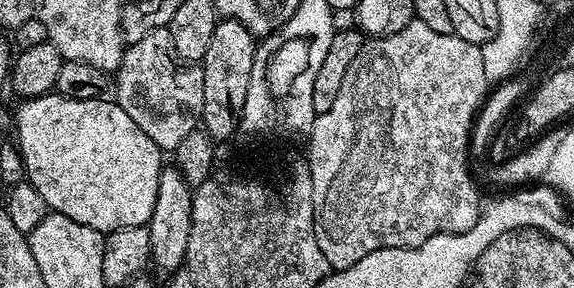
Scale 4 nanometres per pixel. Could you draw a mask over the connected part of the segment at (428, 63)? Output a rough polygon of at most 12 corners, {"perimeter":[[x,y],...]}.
{"perimeter":[[365,40],[305,162],[334,271],[464,233],[479,44]]}

